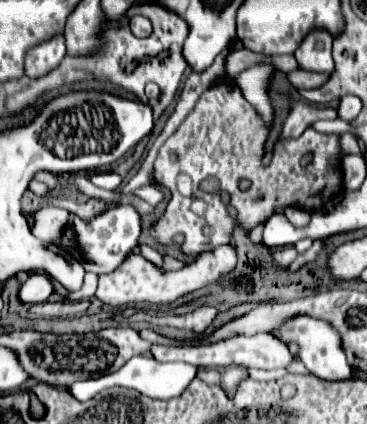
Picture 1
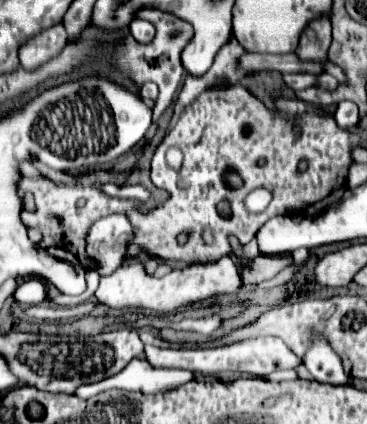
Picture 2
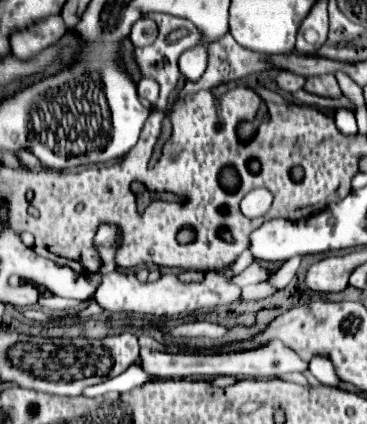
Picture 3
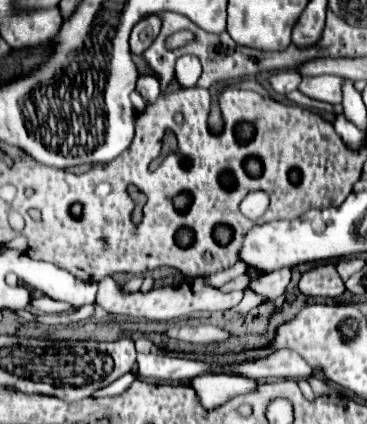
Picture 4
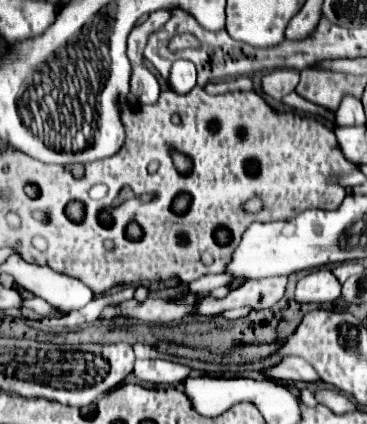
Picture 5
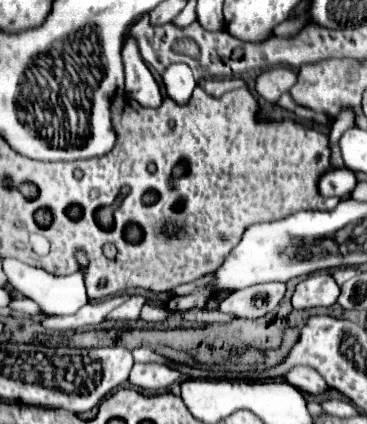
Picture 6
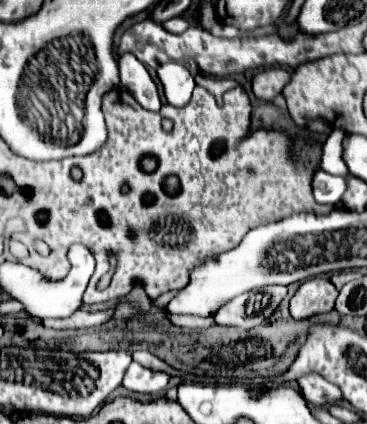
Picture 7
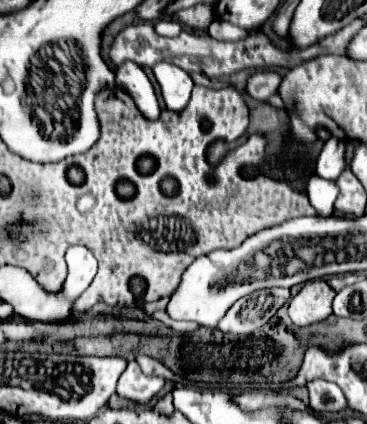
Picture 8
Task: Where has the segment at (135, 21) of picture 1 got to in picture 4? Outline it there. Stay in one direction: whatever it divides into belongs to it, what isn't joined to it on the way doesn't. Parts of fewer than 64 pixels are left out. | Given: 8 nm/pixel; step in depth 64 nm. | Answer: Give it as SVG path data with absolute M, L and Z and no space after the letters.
M152 14L152 16L140 20L132 28L132 34L130 34L130 52L140 56L152 44L152 40L158 36L160 26L162 26L162 20L158 14Z

